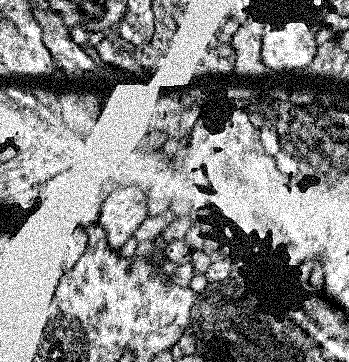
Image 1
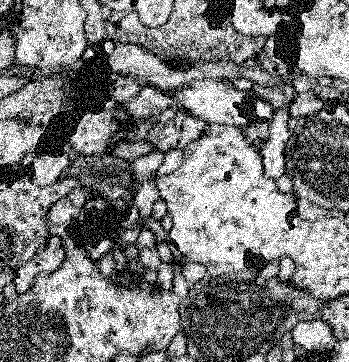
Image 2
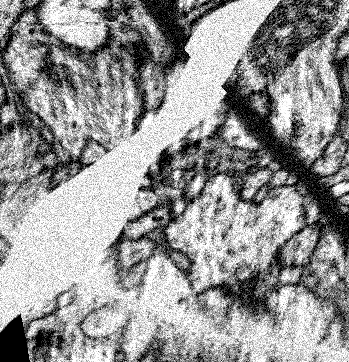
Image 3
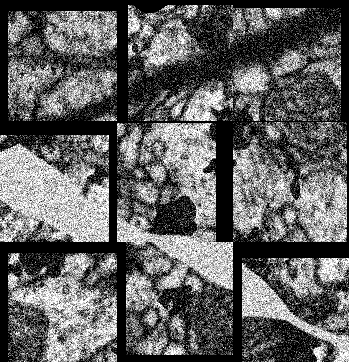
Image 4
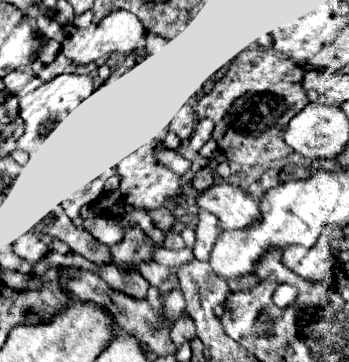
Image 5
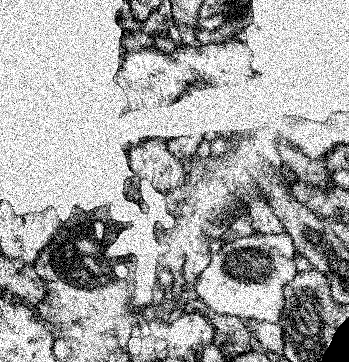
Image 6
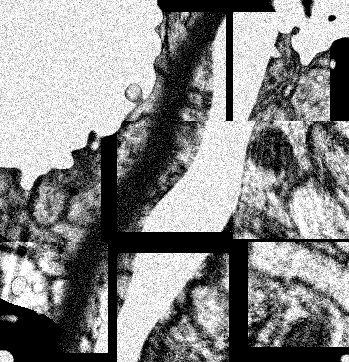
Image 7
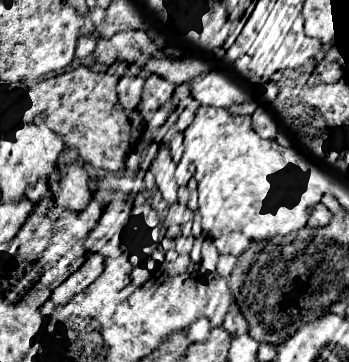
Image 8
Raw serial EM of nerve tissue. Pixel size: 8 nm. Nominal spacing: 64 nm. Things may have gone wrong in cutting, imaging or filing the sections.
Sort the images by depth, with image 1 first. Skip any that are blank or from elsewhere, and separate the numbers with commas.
1, 2, 8, 4, 3, 7, 5, 6

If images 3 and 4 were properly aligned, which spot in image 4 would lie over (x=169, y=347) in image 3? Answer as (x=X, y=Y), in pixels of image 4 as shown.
(x=301, y=84)

